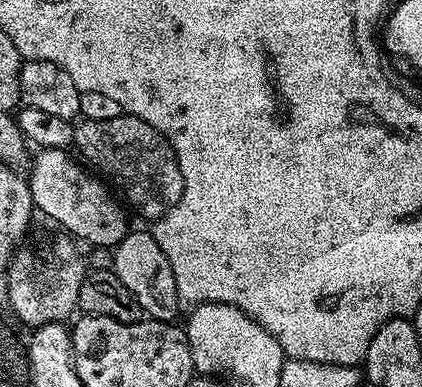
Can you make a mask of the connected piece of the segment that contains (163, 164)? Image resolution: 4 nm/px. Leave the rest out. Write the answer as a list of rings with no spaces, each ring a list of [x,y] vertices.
[[[122,114],[106,122],[81,119],[75,129],[74,148],[80,151],[79,159],[93,173],[103,177],[126,204],[128,199],[129,209],[137,208],[142,215],[155,218],[164,216],[182,198],[184,179],[176,152],[168,139],[154,130],[154,126],[150,126],[150,122]]]

